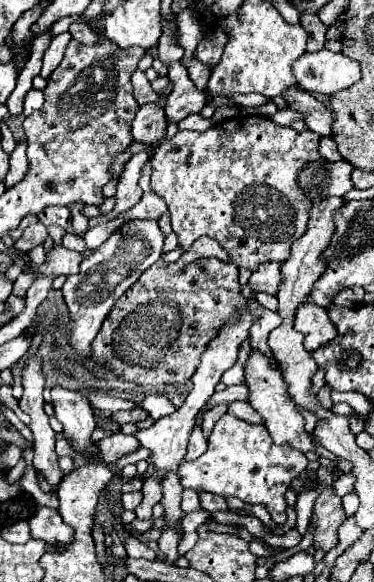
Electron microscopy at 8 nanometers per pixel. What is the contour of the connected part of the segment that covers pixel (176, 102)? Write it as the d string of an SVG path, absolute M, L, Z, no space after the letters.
M169 62L167 68L169 68L169 80L173 82L173 92L167 98L165 116L167 122L171 124L171 122L181 122L193 112L201 112L201 108L207 104L207 96L191 82L181 62Z

